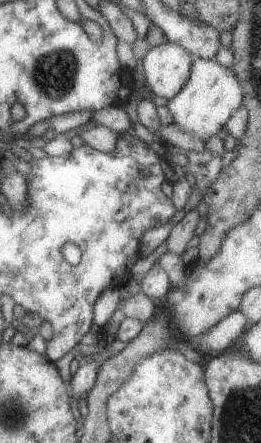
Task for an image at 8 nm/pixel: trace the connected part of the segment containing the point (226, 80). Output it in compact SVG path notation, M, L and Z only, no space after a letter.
M194 57L186 85L167 101L167 107L179 128L205 143L226 125L232 112L243 104L243 99L244 94L234 71L222 67L215 59Z

